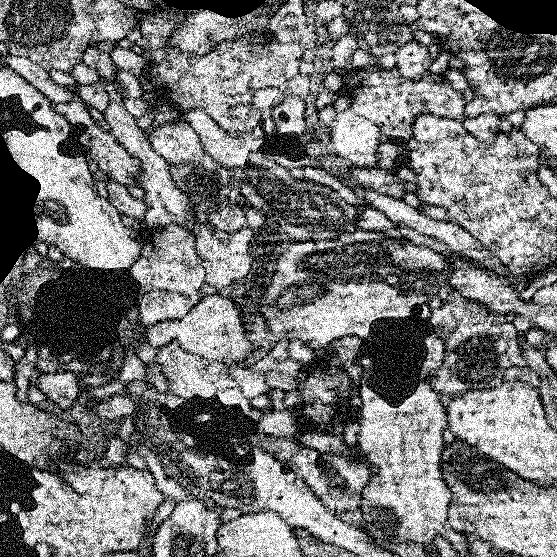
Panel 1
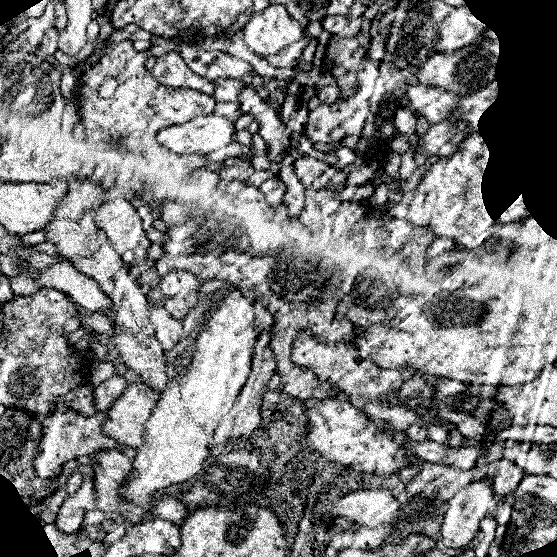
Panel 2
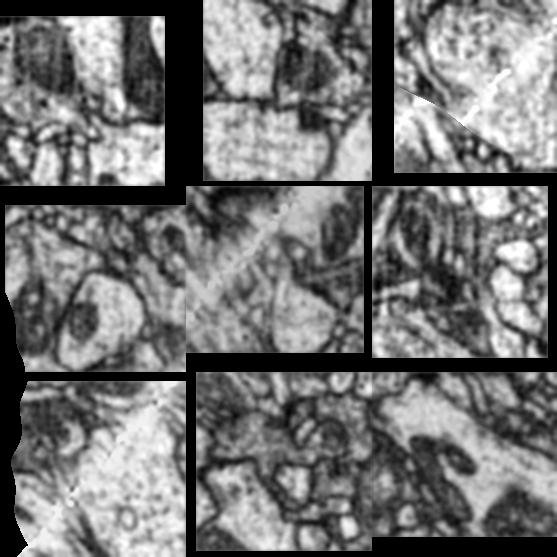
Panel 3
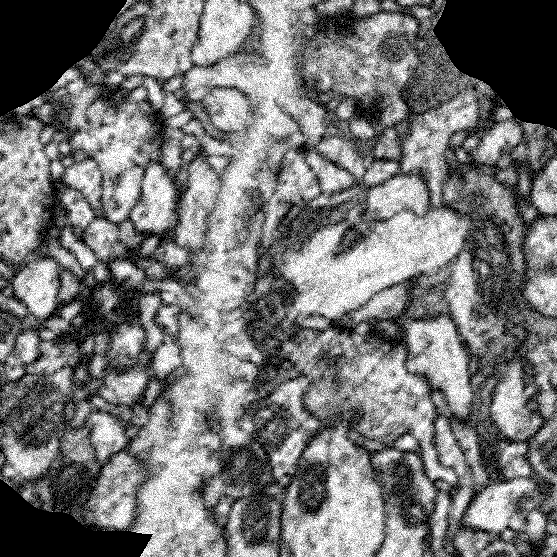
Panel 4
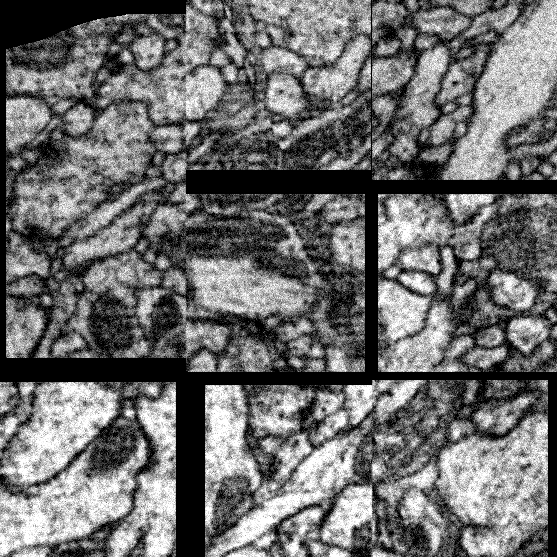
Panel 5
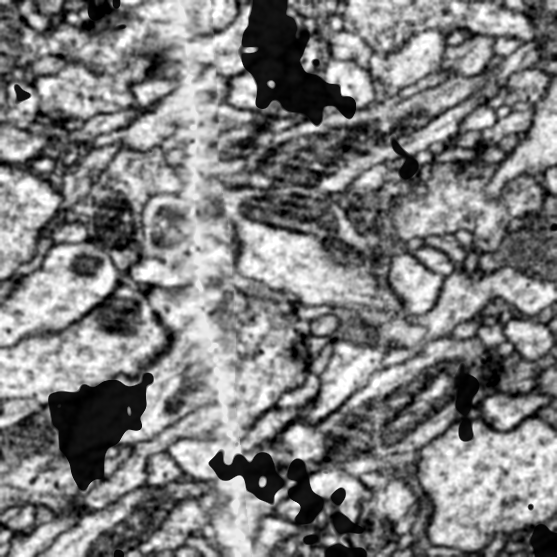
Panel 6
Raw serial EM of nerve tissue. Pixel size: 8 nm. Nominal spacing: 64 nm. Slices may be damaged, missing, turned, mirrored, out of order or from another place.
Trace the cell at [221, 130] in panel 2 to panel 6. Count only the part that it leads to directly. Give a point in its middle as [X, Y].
[249, 92]

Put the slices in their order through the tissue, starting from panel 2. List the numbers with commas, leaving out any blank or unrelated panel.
2, 4, 6, 5, 1, 3

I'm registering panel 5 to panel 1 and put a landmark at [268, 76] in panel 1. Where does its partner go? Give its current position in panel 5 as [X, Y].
[284, 14]

